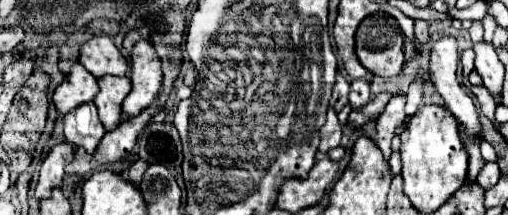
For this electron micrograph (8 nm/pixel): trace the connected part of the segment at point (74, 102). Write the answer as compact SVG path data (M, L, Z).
M75 63L65 81L55 89L53 101L57 105L57 111L61 115L67 115L71 109L87 101L93 101L97 93L99 93L97 79L81 63Z

